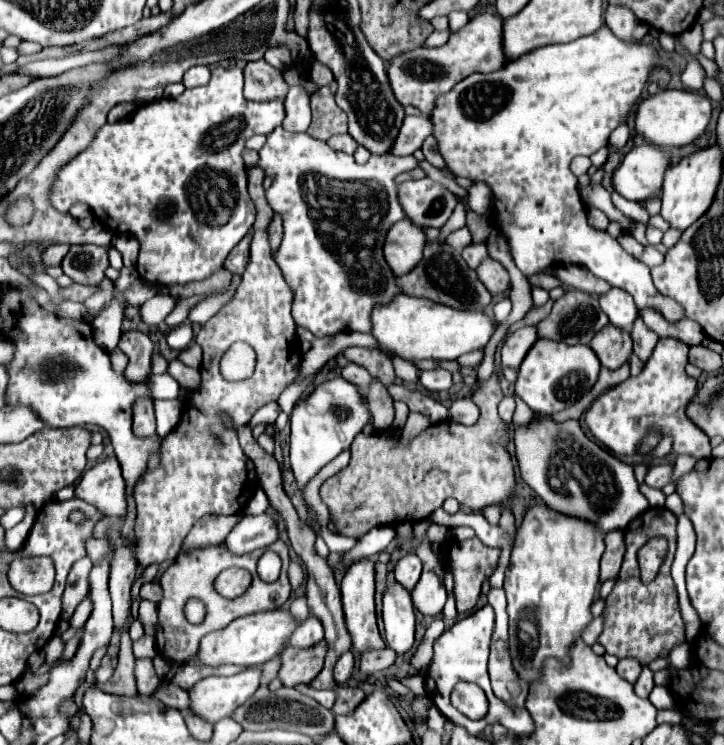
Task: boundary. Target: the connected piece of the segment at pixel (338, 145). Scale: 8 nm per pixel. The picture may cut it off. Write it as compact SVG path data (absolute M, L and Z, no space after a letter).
M336 134L332 138L328 138L328 146L332 150L344 150L344 152L354 152L356 150L356 140L350 136L350 134Z

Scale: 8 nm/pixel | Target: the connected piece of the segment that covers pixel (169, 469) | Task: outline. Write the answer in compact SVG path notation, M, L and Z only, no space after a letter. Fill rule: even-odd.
M256 230L250 246L250 262L242 274L236 296L222 306L196 336L196 342L204 350L200 366L202 388L186 394L182 420L174 432L164 438L160 448L160 464L156 468L146 468L134 490L138 506L136 556L140 566L172 562L200 516L242 512L254 492L256 468L252 460L244 456L236 440L236 428L248 424L258 408L278 400L282 390L300 376L302 362L296 324L290 316L292 290L270 252L266 230ZM236 340L244 340L254 348L256 372L248 380L228 382L222 378L218 364L222 354ZM222 414L230 416L230 428L224 426ZM216 438L220 438L222 444L216 444Z

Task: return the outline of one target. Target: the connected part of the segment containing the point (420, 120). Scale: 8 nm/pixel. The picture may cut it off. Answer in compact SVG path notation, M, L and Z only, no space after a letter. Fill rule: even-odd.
M428 116L404 118L398 138L390 148L390 154L408 156L408 154L416 152L420 148L420 144L426 140L426 136L430 136L430 134L432 134L432 122Z

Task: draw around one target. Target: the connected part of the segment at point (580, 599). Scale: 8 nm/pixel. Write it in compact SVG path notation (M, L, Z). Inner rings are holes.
M544 504L532 506L516 532L514 548L510 554L510 564L506 570L504 590L508 598L508 616L510 616L510 654L516 672L528 682L540 676L542 660L556 656L562 662L568 662L568 648L574 640L580 638L580 632L590 624L590 604L598 594L598 572L600 558L604 554L604 532L596 528L590 520L564 516L554 512Z

